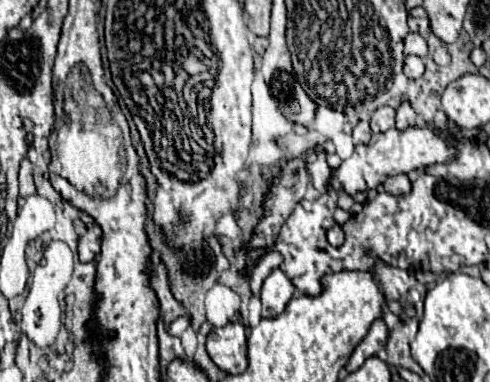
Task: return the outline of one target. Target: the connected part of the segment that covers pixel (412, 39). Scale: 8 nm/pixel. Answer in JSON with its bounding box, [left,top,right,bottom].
[404,32,428,56]

